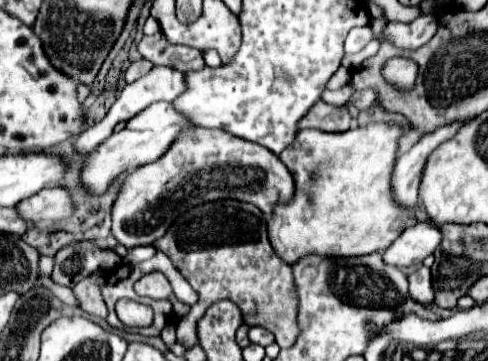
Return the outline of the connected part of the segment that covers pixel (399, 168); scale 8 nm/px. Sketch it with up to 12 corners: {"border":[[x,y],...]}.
{"border":[[464,121],[424,135],[396,159],[390,187],[400,207],[418,205],[426,157]]}

